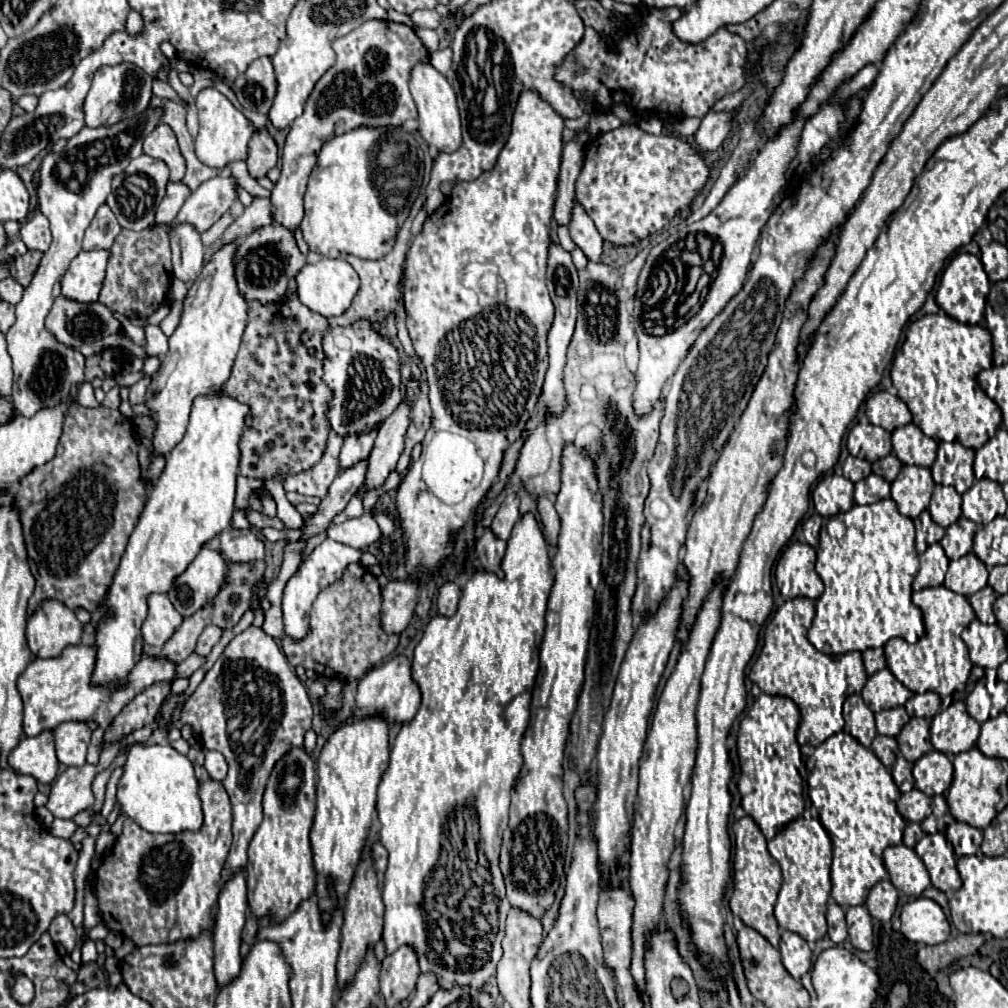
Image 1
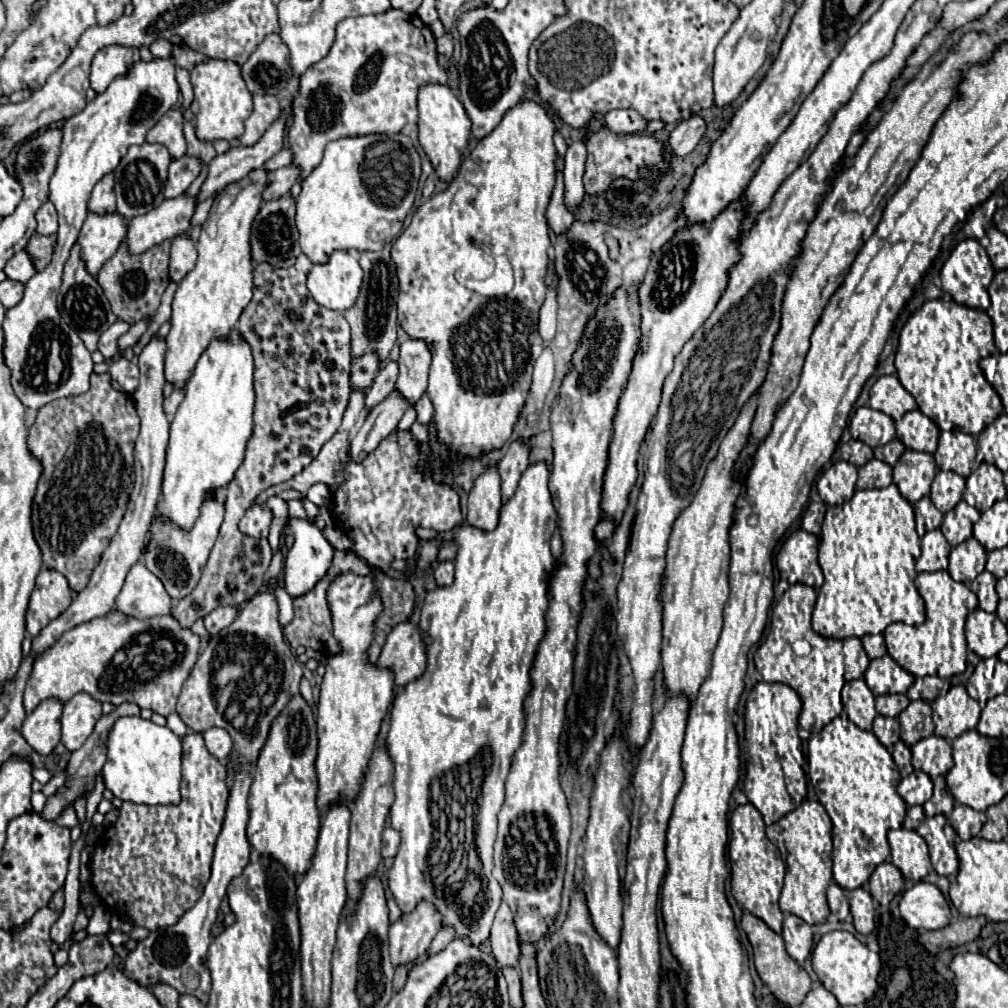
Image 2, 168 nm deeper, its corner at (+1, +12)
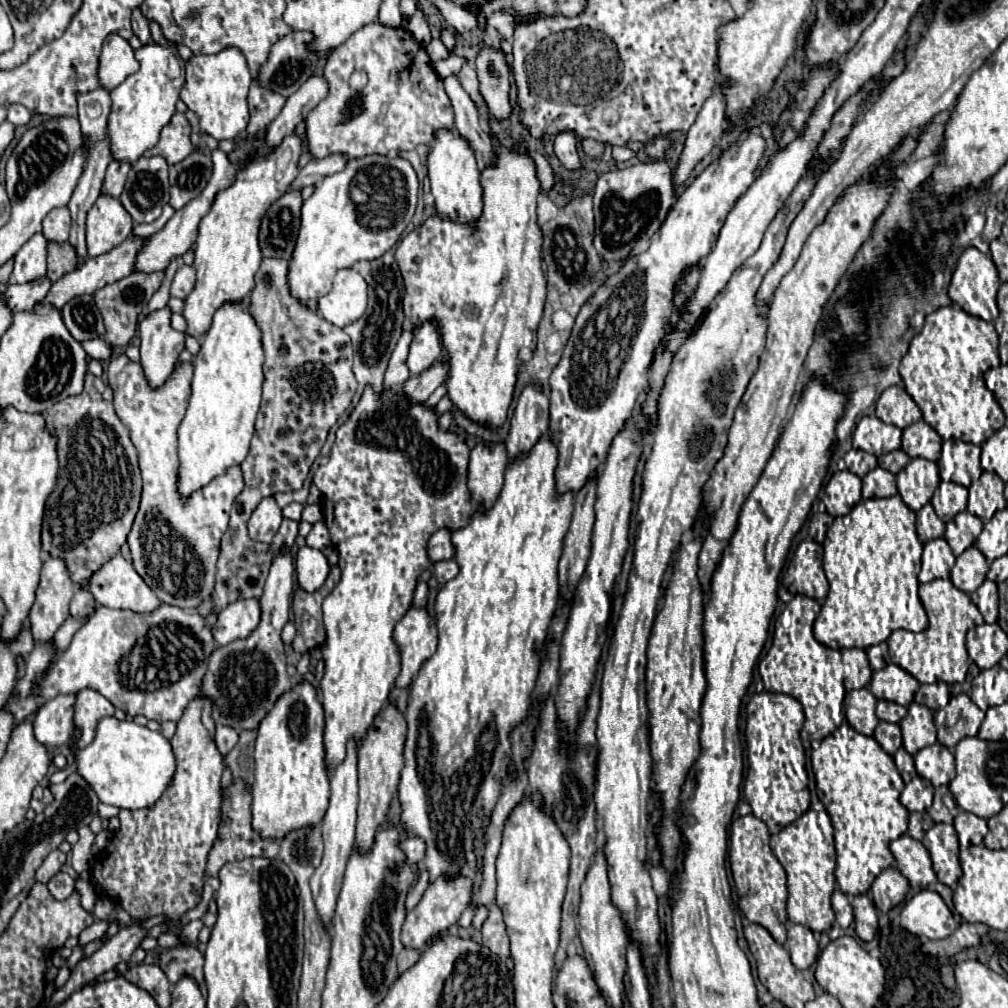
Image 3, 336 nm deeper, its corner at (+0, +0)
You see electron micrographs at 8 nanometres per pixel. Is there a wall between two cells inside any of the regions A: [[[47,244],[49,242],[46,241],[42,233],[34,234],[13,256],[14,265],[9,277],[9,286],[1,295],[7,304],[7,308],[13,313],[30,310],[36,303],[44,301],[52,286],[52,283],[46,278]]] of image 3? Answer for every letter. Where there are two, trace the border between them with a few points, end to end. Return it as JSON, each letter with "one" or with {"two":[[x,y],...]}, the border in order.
{"A":{"two":[[45,277],[39,277],[26,283],[9,284]]}}

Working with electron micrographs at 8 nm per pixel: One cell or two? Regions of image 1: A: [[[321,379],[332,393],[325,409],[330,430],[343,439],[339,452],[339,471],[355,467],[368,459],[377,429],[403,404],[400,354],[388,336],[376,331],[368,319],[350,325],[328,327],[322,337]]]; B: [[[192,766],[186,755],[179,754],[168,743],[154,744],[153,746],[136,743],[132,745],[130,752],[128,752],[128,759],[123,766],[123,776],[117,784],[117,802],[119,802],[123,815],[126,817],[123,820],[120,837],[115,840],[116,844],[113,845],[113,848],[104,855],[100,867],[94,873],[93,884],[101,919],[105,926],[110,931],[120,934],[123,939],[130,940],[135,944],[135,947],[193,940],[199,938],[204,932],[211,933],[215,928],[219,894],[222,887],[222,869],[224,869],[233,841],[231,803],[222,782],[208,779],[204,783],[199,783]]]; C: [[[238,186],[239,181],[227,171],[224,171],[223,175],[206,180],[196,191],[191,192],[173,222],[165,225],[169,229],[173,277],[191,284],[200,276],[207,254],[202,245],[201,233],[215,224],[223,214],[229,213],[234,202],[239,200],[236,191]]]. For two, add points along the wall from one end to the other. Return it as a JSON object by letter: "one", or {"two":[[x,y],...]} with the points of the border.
{"A":{"two":[[375,430],[366,434],[351,435],[343,439]]},"B":{"two":[[200,783],[198,795],[203,821],[197,831],[151,833],[133,819],[126,817]]},"C":{"two":[[169,229],[178,222],[186,222],[190,223],[200,233]]}}

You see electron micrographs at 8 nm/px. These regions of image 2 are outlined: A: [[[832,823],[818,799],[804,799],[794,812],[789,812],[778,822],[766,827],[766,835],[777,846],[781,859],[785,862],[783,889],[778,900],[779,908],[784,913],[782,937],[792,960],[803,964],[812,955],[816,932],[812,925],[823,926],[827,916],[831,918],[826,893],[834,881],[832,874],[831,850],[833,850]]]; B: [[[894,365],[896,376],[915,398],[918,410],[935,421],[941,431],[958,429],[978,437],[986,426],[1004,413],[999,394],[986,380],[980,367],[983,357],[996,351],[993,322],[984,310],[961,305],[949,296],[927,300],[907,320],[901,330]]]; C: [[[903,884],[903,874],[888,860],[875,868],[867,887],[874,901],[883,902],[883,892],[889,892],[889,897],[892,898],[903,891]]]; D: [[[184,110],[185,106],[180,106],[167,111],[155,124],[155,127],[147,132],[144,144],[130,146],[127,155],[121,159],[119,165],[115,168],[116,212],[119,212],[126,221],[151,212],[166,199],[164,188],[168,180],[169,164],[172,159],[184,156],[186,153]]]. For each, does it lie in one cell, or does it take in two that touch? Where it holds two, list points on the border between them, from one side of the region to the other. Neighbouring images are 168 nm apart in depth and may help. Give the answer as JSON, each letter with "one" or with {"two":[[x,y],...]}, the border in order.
{"A":{"two":[[785,914],[787,912],[798,915],[811,925]]},"B":"one","C":"one","D":{"two":[[146,141],[162,143],[172,158]]}}

